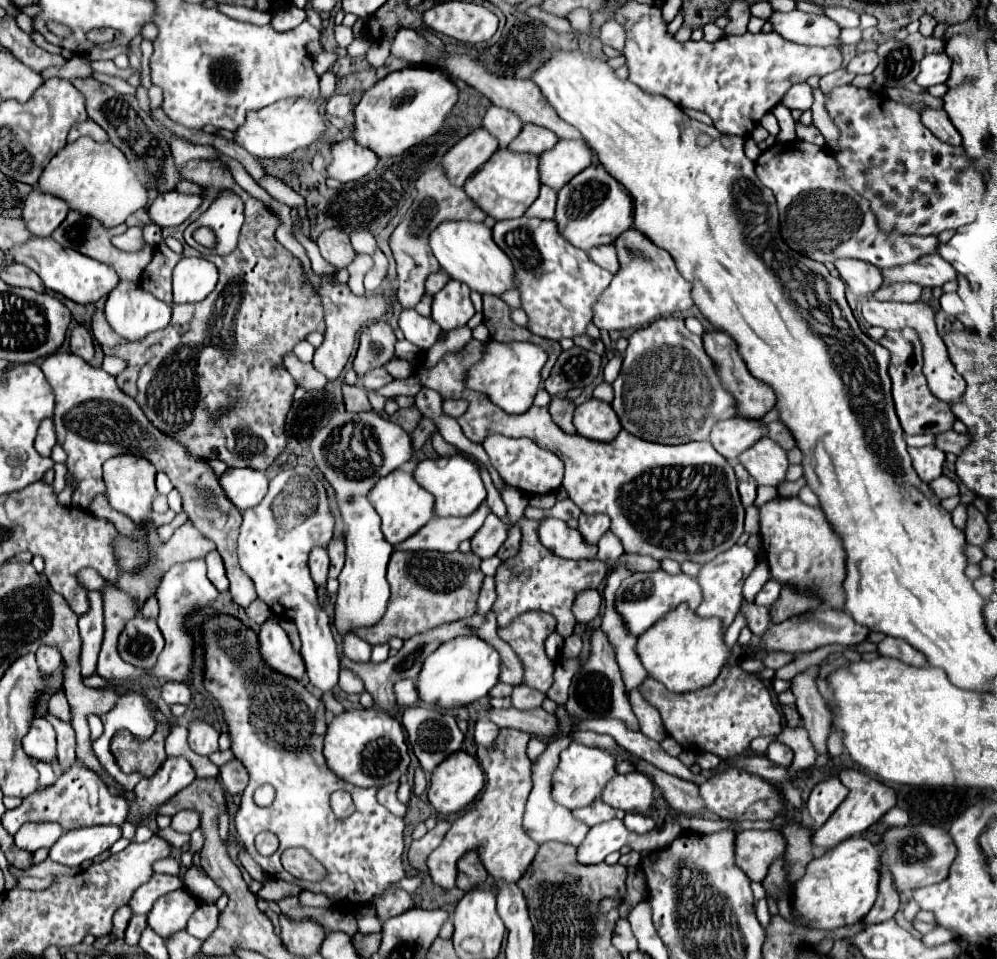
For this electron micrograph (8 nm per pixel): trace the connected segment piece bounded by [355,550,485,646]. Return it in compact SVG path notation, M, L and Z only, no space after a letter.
M395 550L387 567L386 578L390 584L391 596L385 616L369 626L359 628L355 634L375 644L385 644L391 636L399 636L401 640L409 640L411 636L419 632L427 632L427 628L435 628L445 622L445 618L467 618L475 614L477 608L477 596L483 582L483 572L479 570L481 558L473 552L431 552L431 550L419 550L419 552L405 552Z

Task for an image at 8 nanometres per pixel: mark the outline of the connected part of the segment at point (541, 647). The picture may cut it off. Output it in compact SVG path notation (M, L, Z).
M527 612L519 618L515 618L515 622L507 628L499 628L499 636L503 640L507 640L513 650L519 654L523 666L525 666L525 684L539 690L539 692L547 692L553 684L553 662L549 660L549 656L545 654L545 638L549 636L549 632L555 630L555 618L551 618L551 614L543 614L543 612Z

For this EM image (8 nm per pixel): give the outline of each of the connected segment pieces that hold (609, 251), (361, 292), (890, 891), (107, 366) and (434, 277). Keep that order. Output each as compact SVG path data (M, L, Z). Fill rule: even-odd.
M613 244L591 248L587 254L589 254L589 258L595 264L599 264L605 270L609 270L611 274L615 274L619 270L619 260L617 260L617 252L615 252L615 246Z
M357 254L357 258L349 264L349 288L353 294L357 296L365 296L365 286L363 286L363 276L365 272L371 268L371 256L365 256L365 254Z
M881 866L879 896L877 896L875 908L871 908L871 912L865 916L865 924L871 926L871 924L881 924L885 920L891 920L899 910L899 906L901 906L901 900L899 900L899 892L893 886L893 876L885 866Z
M105 358L105 360L103 360L103 370L105 370L107 374L111 374L111 376L117 376L119 372L125 370L125 362L119 360L119 358Z
M441 270L441 272L435 272L435 274L431 274L429 278L427 278L427 282L425 282L425 292L429 294L429 296L435 296L445 284L449 282L449 276Z

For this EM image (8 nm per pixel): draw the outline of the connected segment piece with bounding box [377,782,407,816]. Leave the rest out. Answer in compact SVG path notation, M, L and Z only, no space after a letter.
M393 782L393 784L385 784L381 790L379 790L379 802L389 810L389 812L393 812L395 816L405 816L405 804L403 802L399 802L399 798L397 798L397 786L399 786L399 782Z

